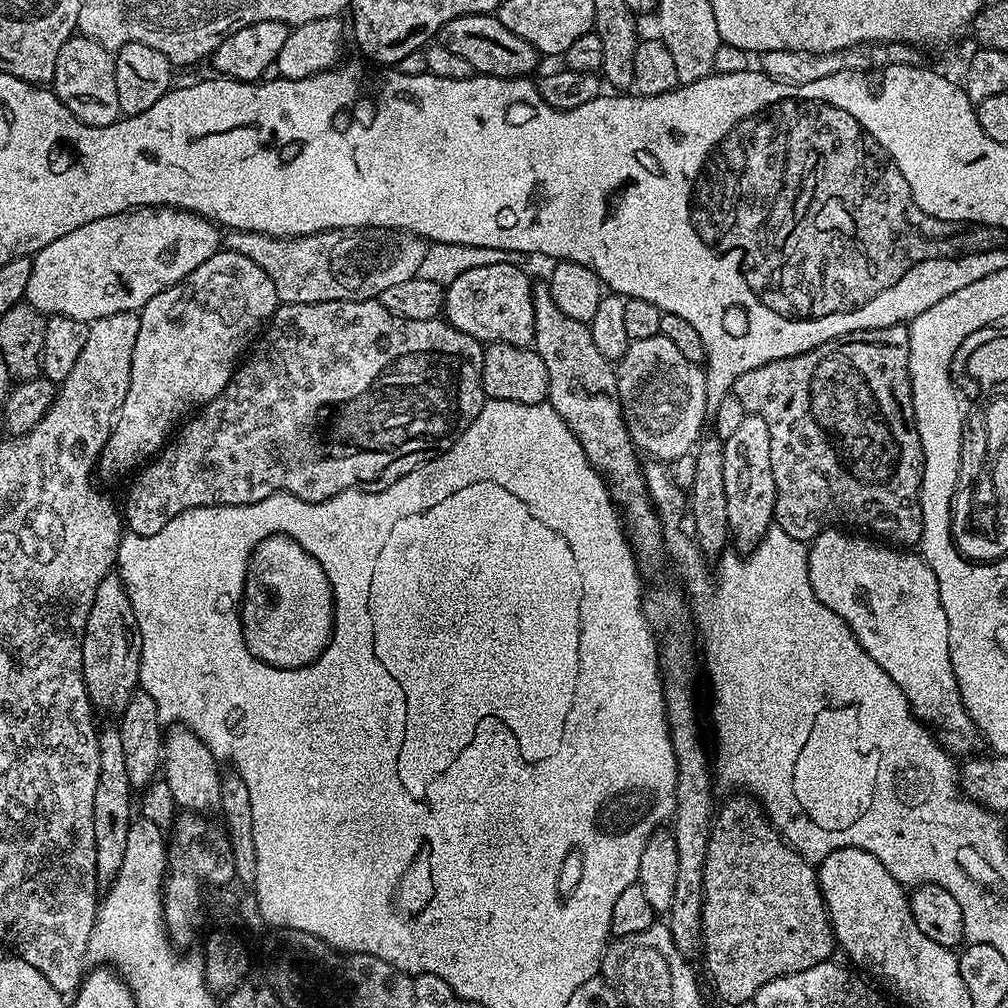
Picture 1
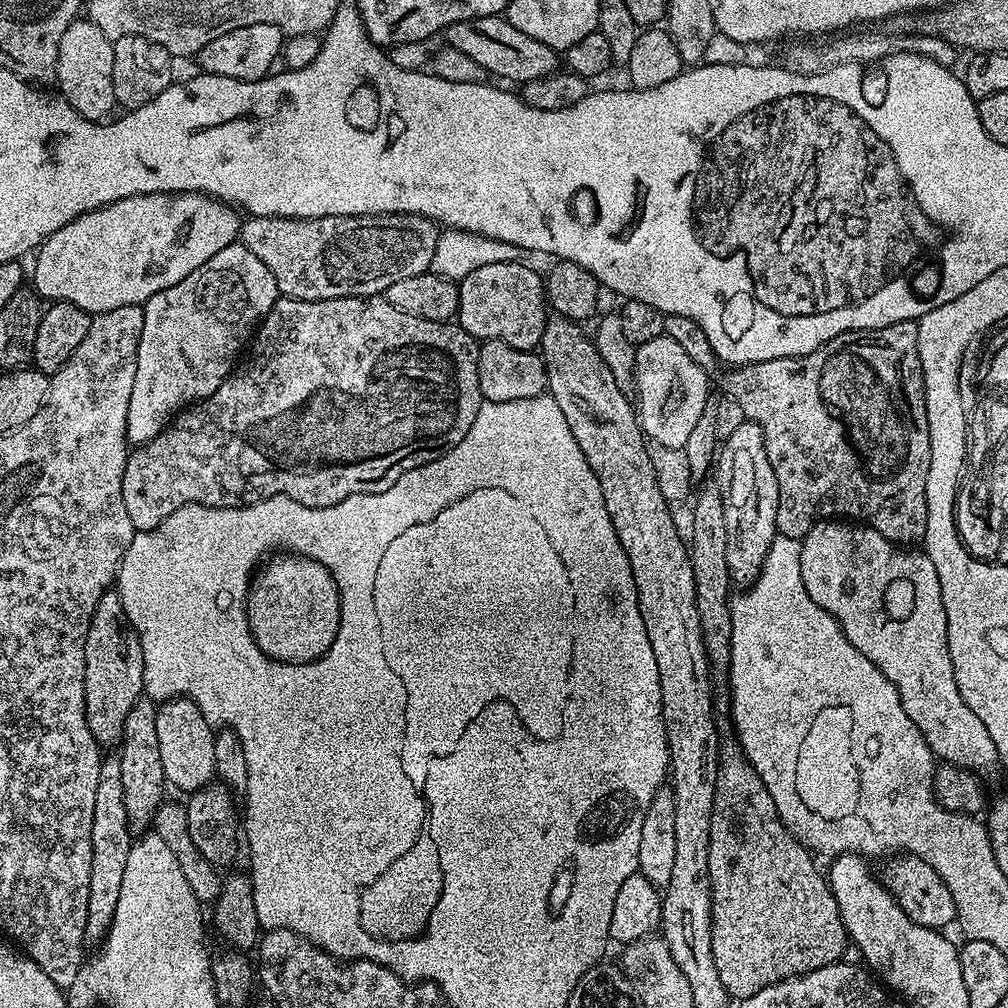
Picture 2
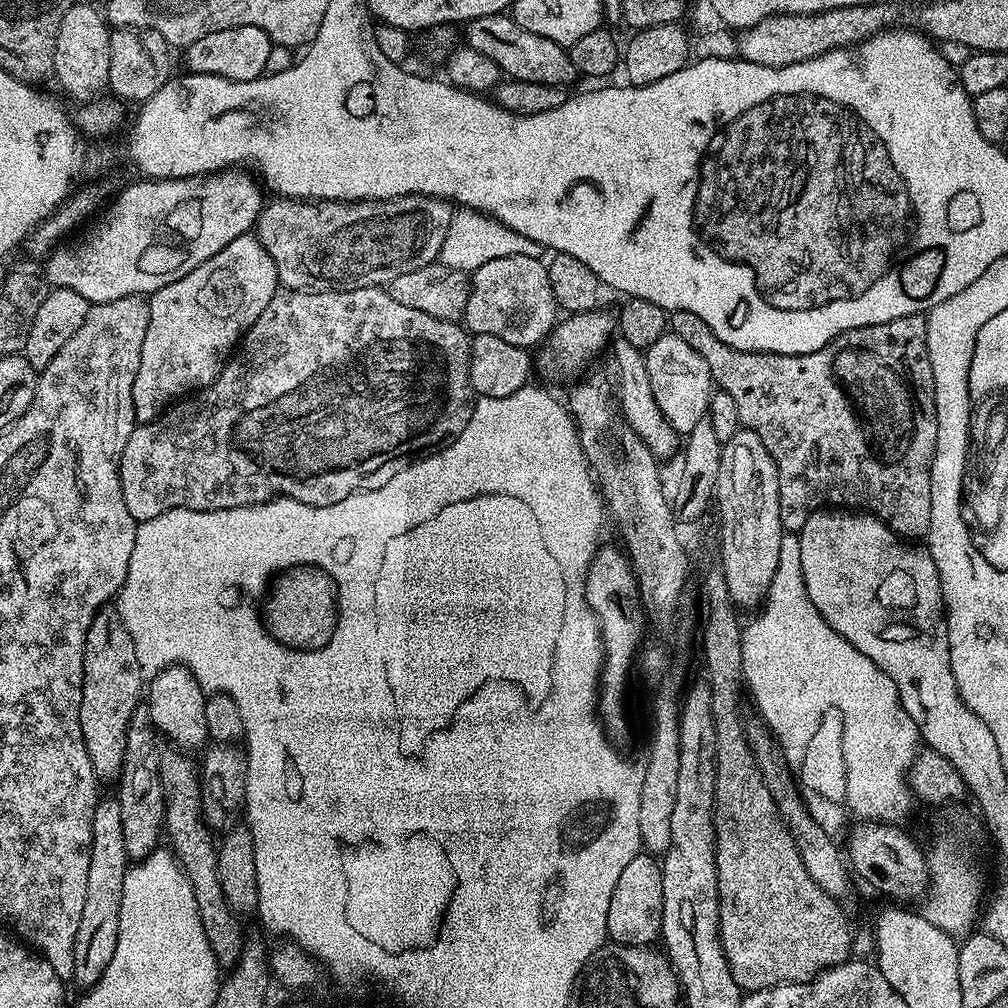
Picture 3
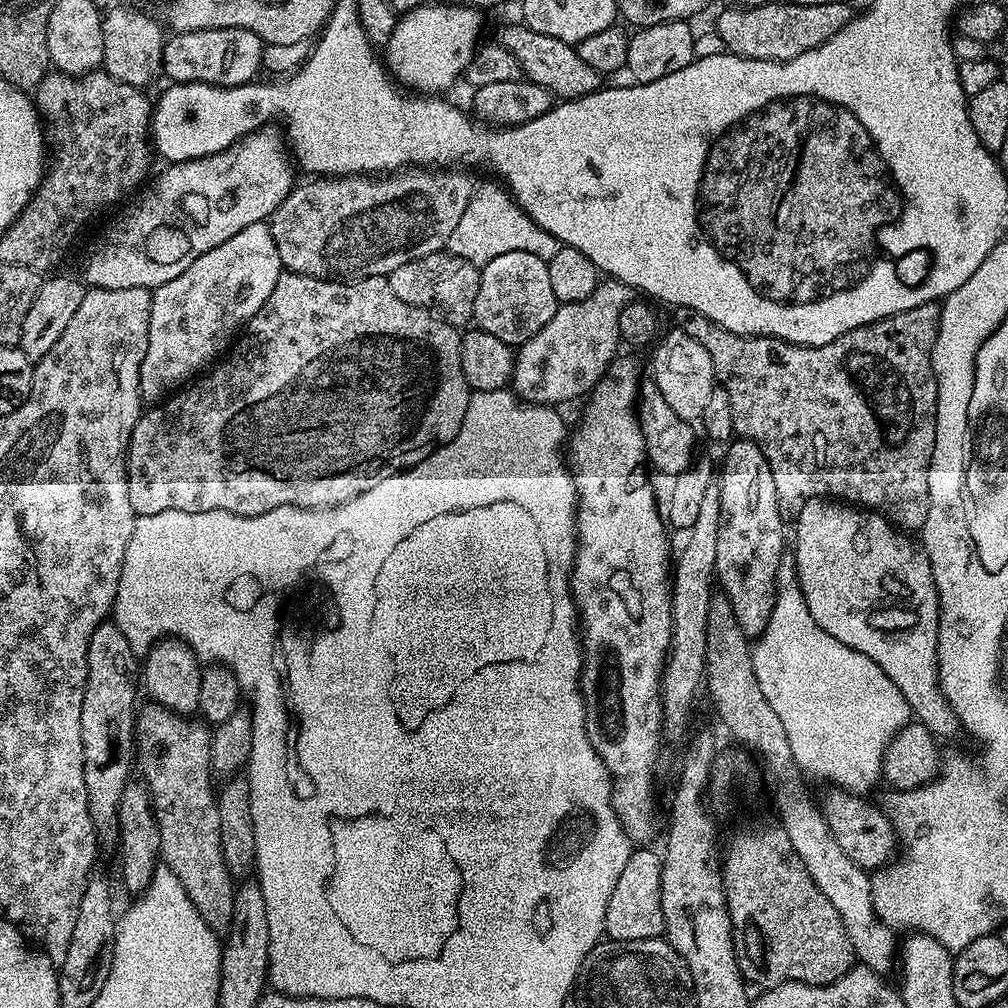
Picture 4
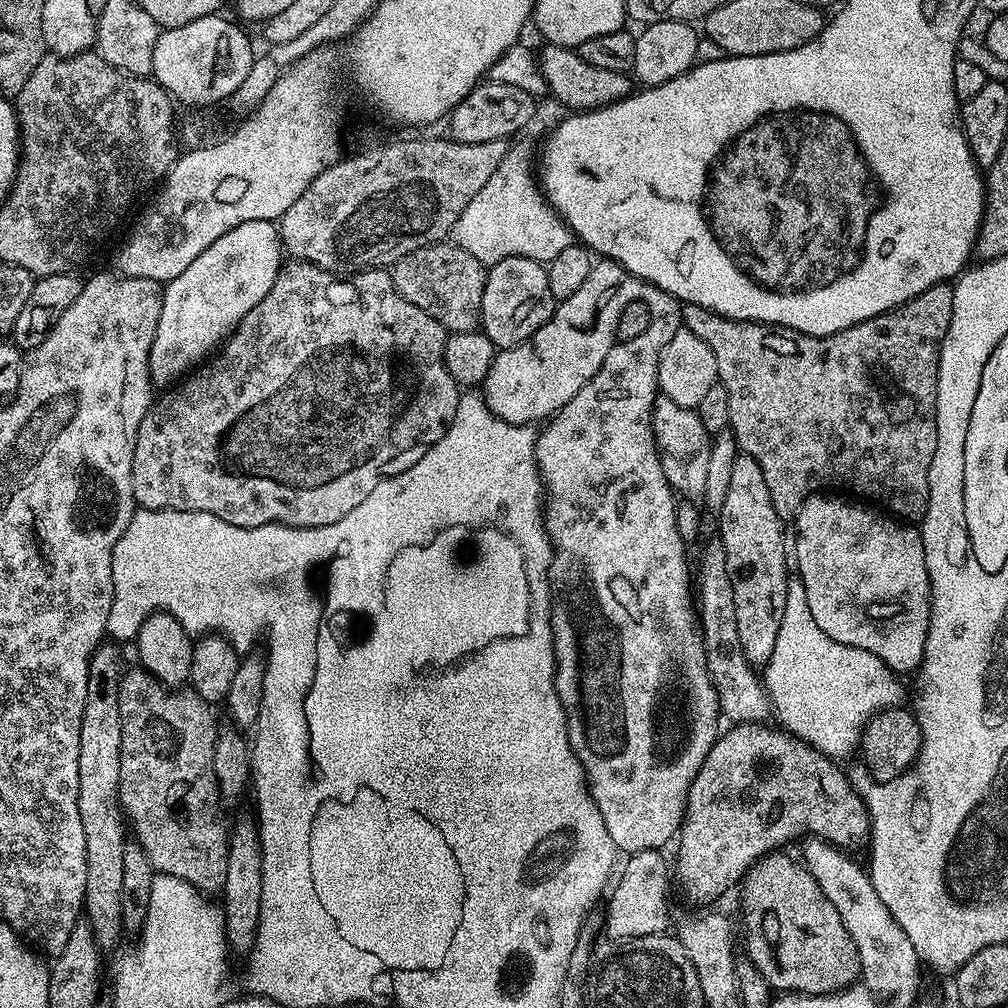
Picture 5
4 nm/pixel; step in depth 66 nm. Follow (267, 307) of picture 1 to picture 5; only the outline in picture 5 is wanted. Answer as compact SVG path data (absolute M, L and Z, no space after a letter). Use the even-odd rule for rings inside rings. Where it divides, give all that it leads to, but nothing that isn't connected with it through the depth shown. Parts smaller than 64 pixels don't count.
M251 220L242 222L242 226L234 226L234 230L226 230L226 234L210 242L210 246L206 246L206 250L202 250L202 254L198 254L198 258L178 274L178 278L167 281L160 302L158 330L150 346L148 377L153 385L175 385L197 365L207 361L235 332L242 318L246 318L246 314L250 314L250 310L270 294L270 286L274 286L274 278L278 278L281 263L282 245L277 225L271 220Z

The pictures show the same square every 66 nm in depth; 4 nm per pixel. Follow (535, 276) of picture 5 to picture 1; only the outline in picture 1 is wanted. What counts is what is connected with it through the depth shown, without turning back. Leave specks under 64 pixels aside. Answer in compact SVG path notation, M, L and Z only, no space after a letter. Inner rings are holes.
M495 264L466 270L466 274L458 274L458 278L444 289L443 319L462 330L462 334L470 334L470 338L485 345L513 344L527 348L536 338L533 283L533 277L519 264Z

